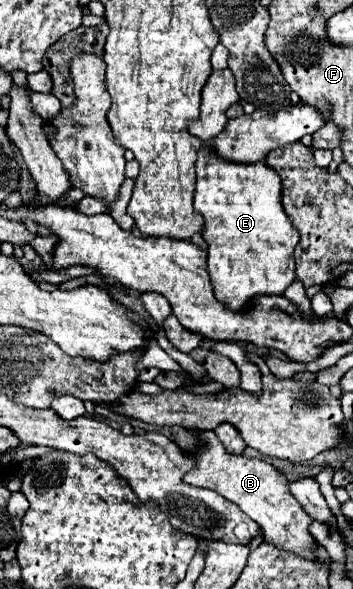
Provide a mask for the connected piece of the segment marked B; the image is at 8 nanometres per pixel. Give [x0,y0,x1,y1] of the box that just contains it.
[185,432,319,562]

